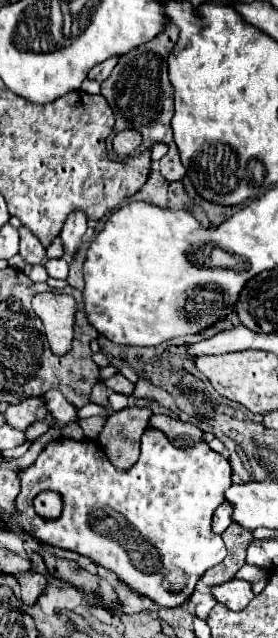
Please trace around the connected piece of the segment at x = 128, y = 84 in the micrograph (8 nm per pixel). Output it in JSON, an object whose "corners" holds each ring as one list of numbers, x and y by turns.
{"corners":[[168,21,166,29,152,41,132,49,128,55,120,57,114,71,110,73,110,77,106,81,100,83,102,87,102,95,108,101,108,105,114,111,116,117,116,125,114,125,114,133,122,131,122,129,134,129,142,135,142,145,140,149,150,149,156,143,166,143,168,145,168,153,160,159,160,173,166,181,180,181,186,175,184,165,180,163,178,157,178,149,172,141,172,127,170,127,170,119,174,115,174,97,172,97,172,85,168,81,168,55,174,49,178,41,178,27]]}

